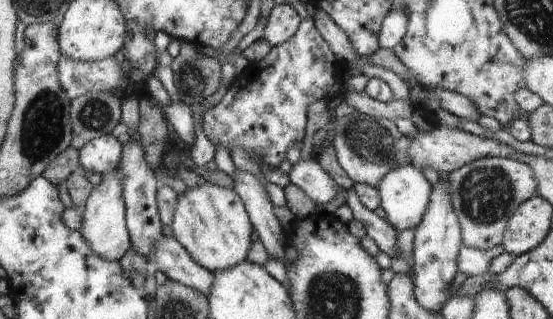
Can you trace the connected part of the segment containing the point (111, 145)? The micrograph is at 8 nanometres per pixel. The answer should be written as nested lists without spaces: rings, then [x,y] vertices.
[[[111,134],[94,138],[79,150],[80,166],[86,172],[107,174],[118,167],[123,147]]]

